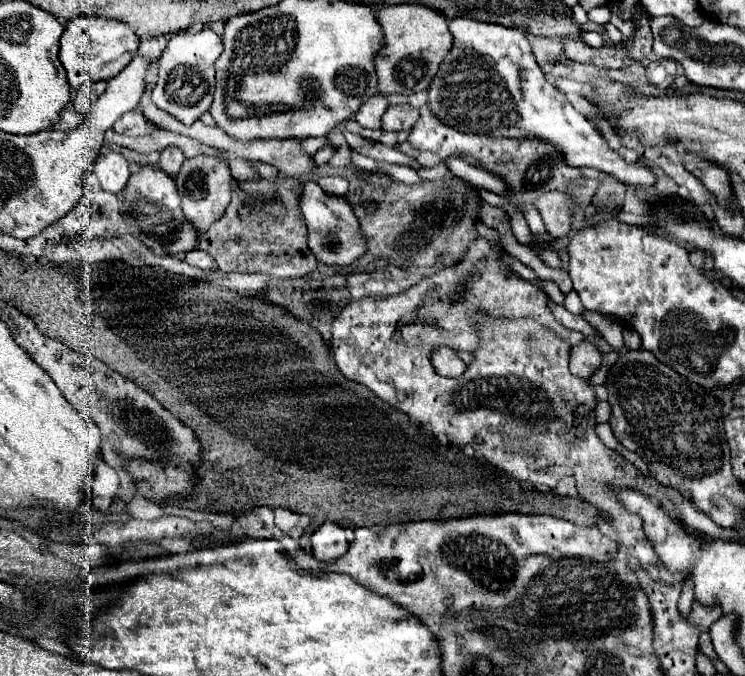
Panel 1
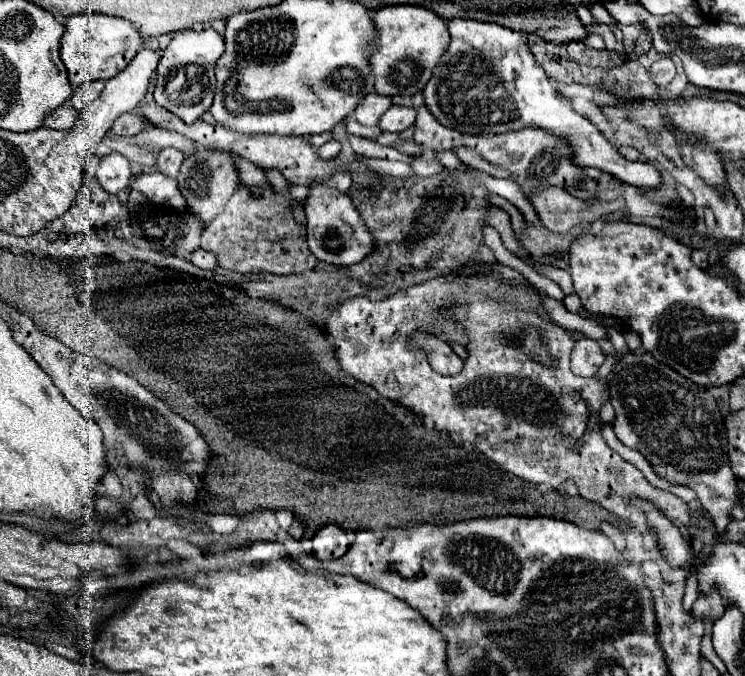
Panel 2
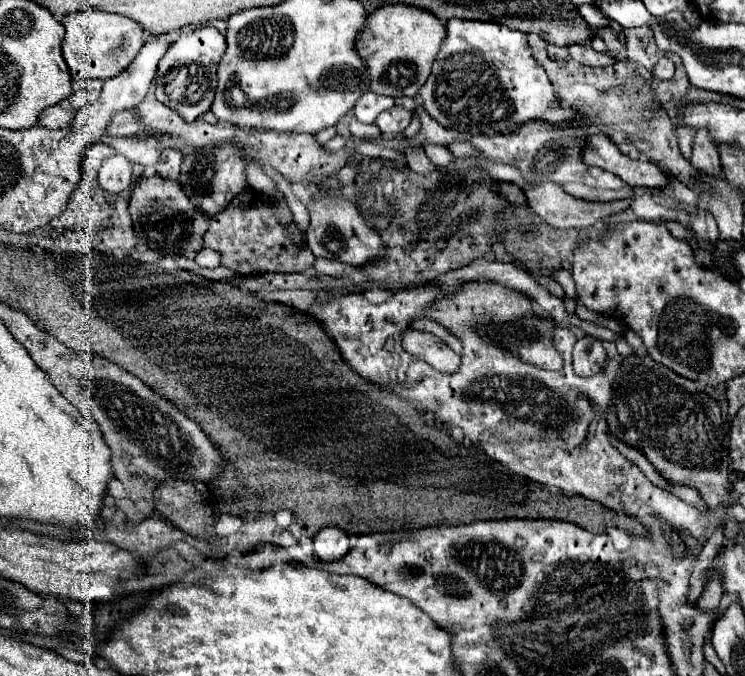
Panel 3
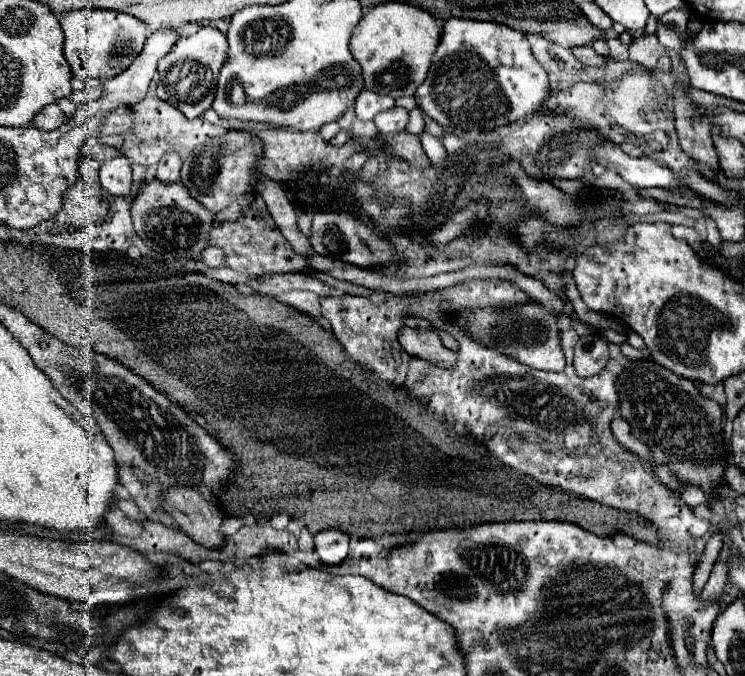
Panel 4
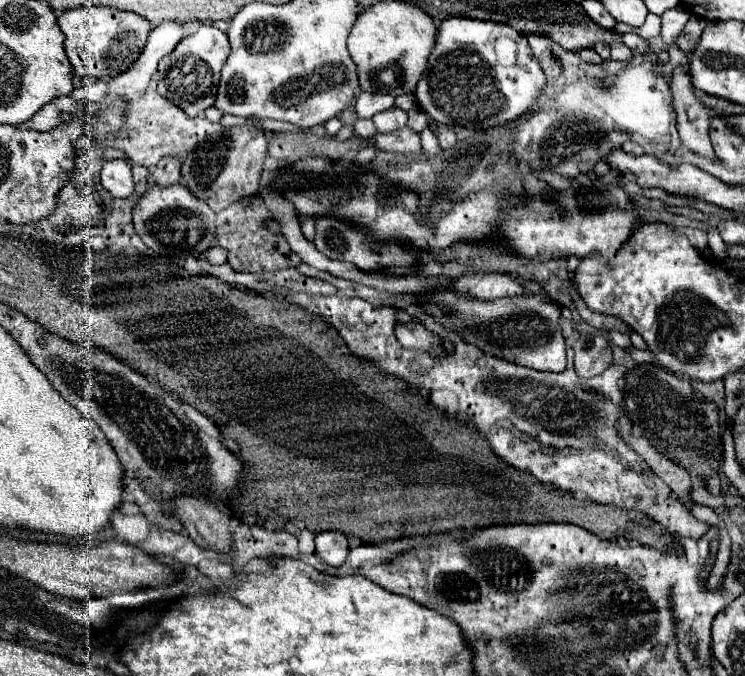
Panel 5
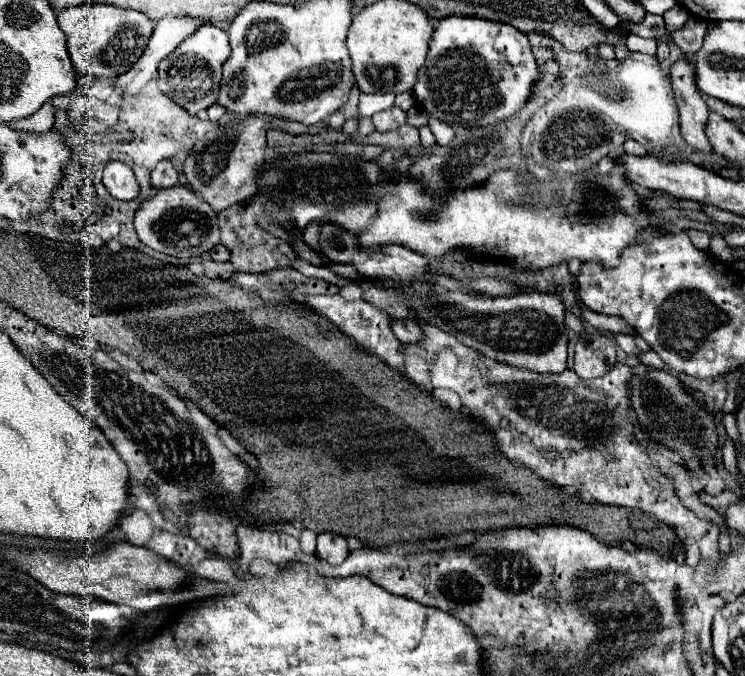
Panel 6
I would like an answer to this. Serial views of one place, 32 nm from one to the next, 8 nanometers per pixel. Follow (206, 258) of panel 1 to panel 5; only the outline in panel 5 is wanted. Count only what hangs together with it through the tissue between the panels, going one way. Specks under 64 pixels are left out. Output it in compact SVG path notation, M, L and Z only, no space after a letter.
M212 246L212 248L206 252L206 258L208 258L212 264L224 264L226 258L228 258L228 254L226 254L226 250L220 248L220 246Z

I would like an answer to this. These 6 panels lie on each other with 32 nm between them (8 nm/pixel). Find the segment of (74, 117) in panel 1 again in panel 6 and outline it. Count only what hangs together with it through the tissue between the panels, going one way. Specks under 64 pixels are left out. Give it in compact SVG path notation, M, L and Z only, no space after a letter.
M46 102L40 110L36 110L32 116L16 122L6 122L6 126L14 130L24 130L24 132L48 132L54 126L54 106Z

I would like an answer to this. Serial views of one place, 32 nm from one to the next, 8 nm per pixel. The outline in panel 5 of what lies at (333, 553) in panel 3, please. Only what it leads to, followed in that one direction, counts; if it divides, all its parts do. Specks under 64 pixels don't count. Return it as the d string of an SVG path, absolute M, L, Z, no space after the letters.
M340 532L316 534L316 554L330 566L340 566L348 556L348 538Z

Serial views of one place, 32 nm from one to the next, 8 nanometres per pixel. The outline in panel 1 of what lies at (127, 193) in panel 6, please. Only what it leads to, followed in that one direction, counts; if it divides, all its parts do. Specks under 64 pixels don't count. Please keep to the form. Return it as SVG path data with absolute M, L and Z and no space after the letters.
M106 152L102 156L98 156L98 164L96 164L96 176L100 186L106 192L118 194L126 188L128 178L130 178L130 168L128 168L128 160L120 154L120 152Z

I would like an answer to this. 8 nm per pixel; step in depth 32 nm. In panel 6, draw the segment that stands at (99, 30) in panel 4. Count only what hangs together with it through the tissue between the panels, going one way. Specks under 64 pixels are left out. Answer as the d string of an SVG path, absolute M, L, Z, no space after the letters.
M78 4L60 10L56 16L58 26L68 36L68 54L76 70L80 74L100 78L114 78L128 72L128 68L136 64L136 60L148 46L154 28L154 22L148 20L148 16L144 16L142 12L124 10L110 4Z

